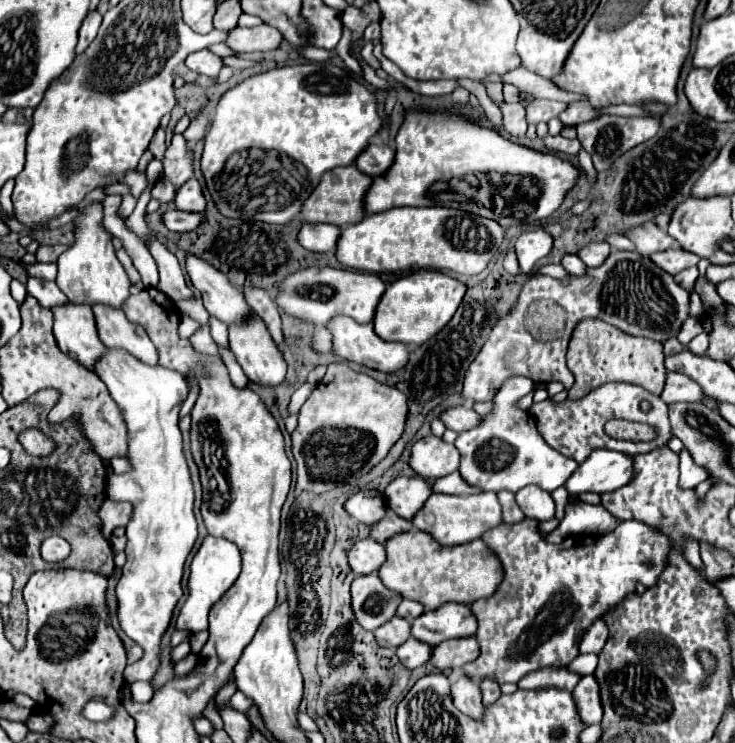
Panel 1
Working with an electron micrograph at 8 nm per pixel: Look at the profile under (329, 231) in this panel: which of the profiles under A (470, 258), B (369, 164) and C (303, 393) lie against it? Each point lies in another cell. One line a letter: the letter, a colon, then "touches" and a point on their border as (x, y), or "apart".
A: touches (338, 239)
B: apart
C: apart

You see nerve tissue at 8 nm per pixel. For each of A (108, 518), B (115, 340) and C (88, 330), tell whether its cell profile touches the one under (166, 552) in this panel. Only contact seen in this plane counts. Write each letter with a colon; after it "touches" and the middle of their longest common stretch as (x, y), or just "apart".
A: touches (124, 501)
B: touches (132, 354)
C: touches (97, 358)

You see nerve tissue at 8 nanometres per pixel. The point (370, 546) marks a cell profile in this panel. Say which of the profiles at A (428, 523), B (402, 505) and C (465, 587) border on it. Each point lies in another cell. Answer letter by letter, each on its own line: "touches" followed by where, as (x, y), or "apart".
A: apart
B: apart
C: touches (385, 557)

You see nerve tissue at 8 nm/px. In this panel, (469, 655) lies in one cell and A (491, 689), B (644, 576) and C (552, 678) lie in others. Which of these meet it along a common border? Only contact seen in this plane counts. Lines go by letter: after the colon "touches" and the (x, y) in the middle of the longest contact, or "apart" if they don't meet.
A: apart
B: touches (477, 657)
C: apart

